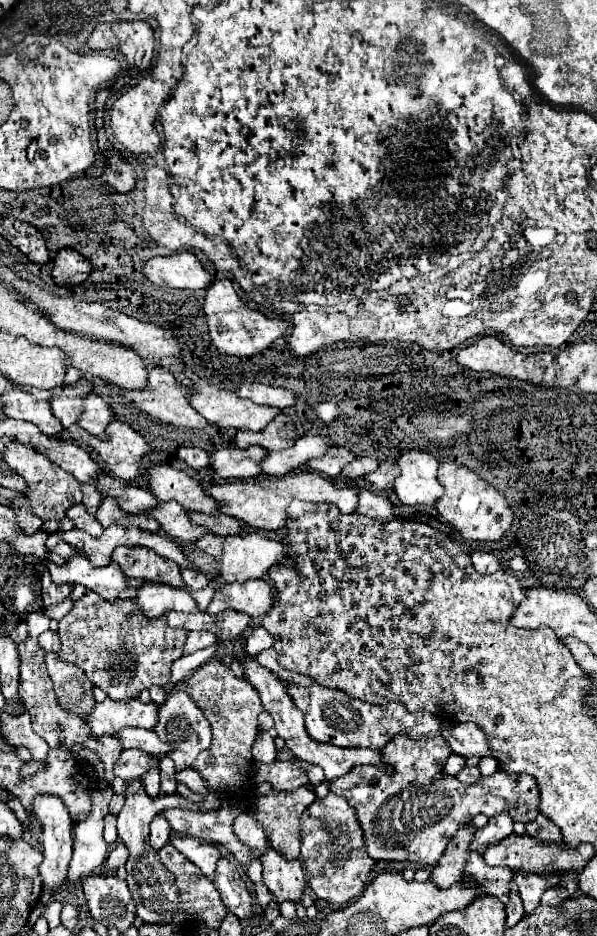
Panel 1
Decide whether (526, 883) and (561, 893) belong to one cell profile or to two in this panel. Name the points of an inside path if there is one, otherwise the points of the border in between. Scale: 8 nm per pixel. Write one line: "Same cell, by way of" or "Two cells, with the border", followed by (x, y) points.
Two cells, with the border (541, 905), (541, 897), (553, 883)

